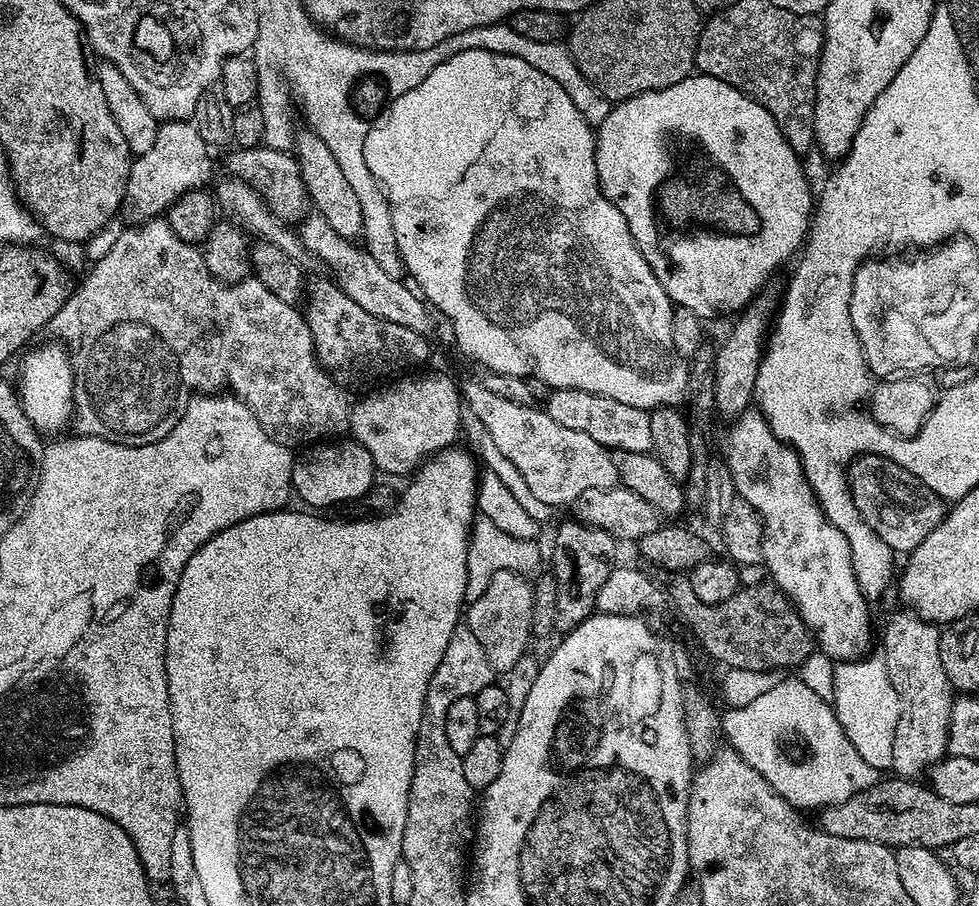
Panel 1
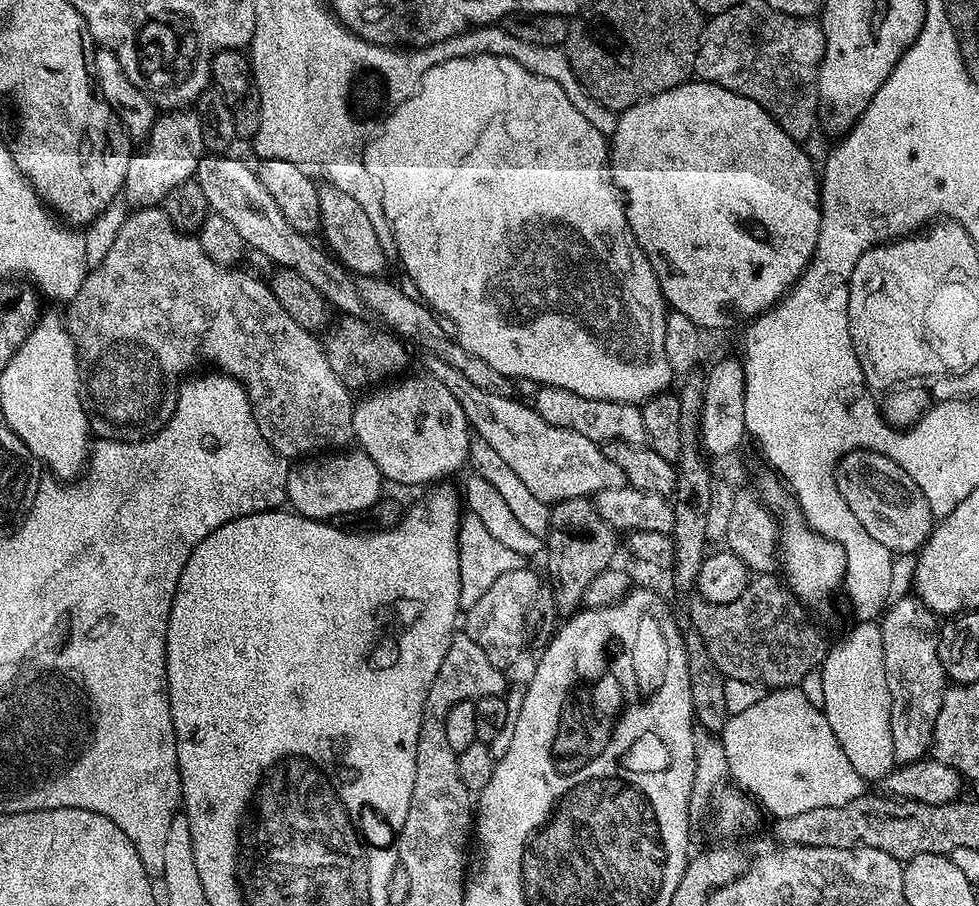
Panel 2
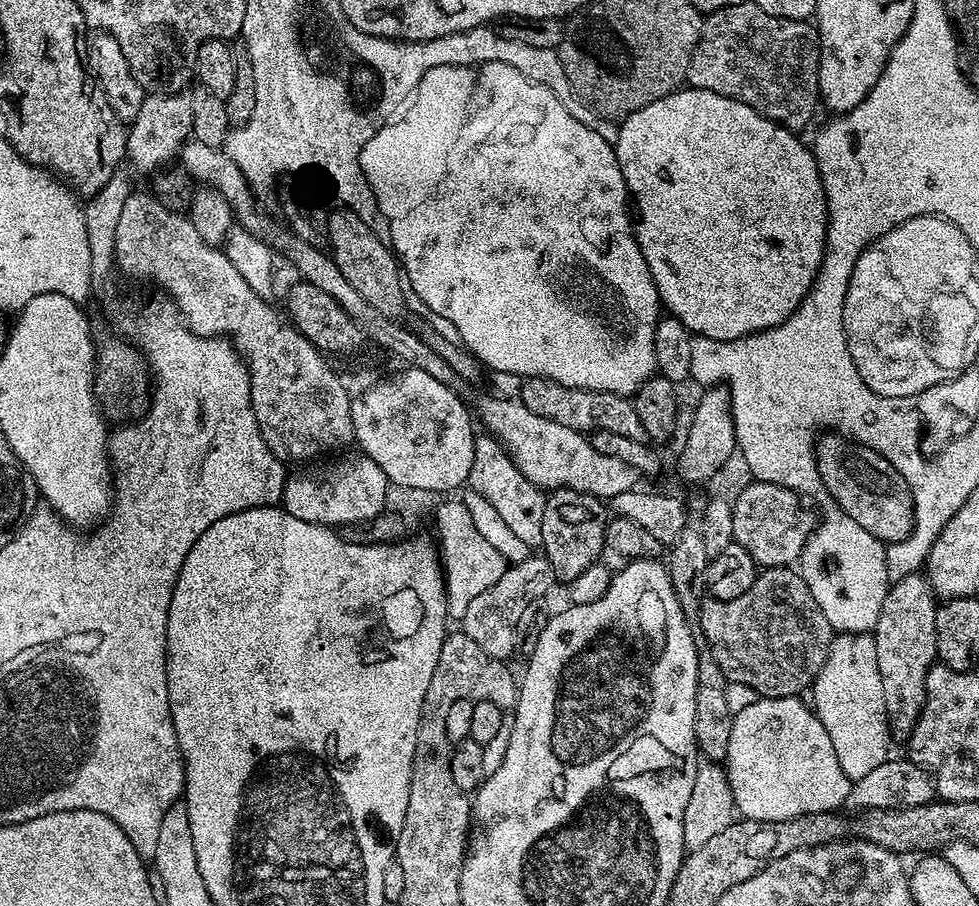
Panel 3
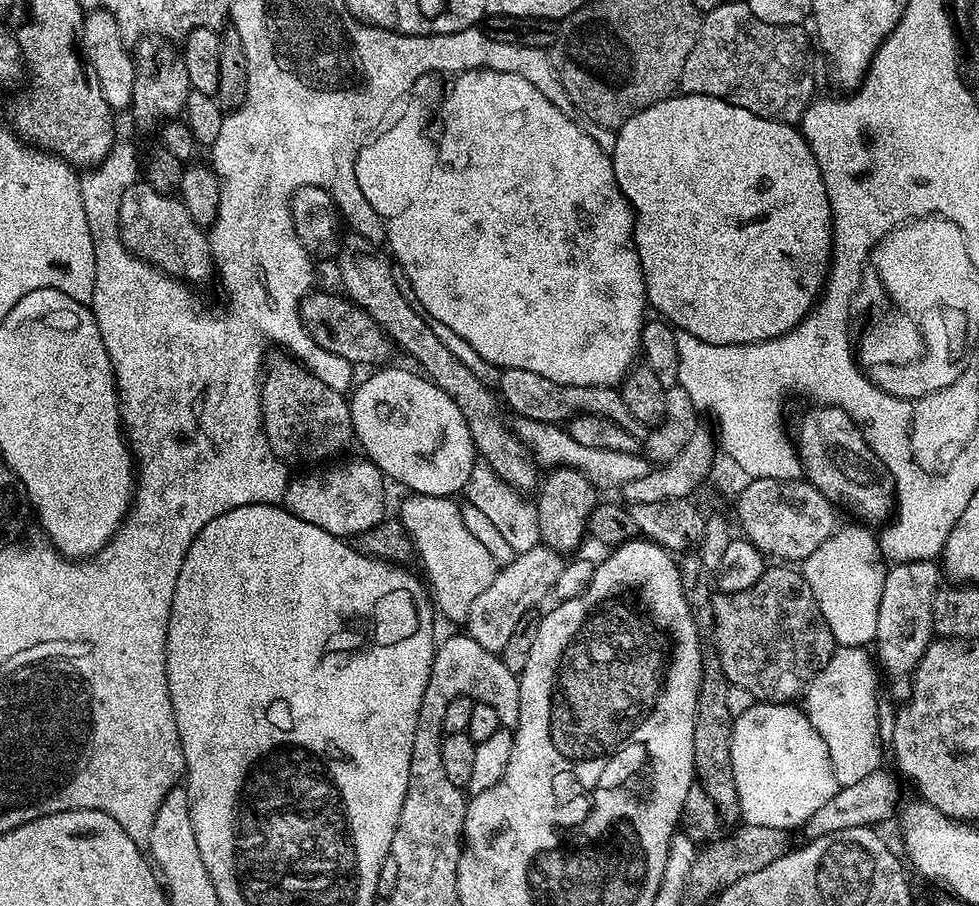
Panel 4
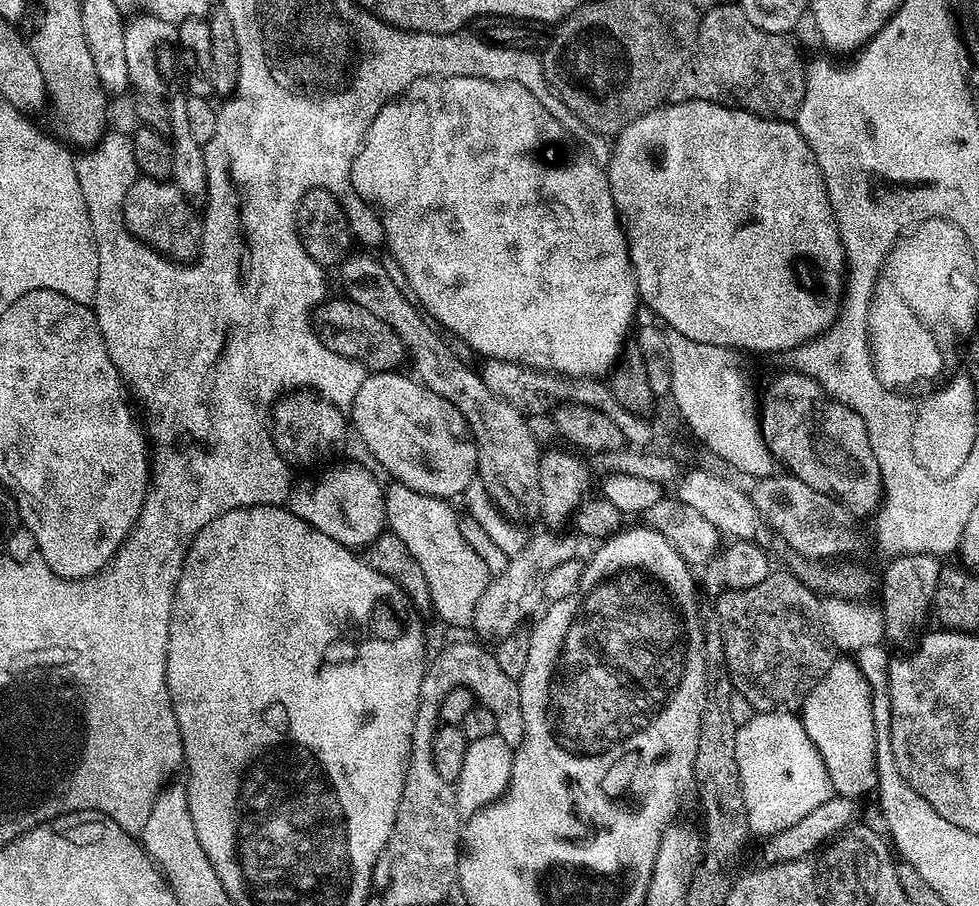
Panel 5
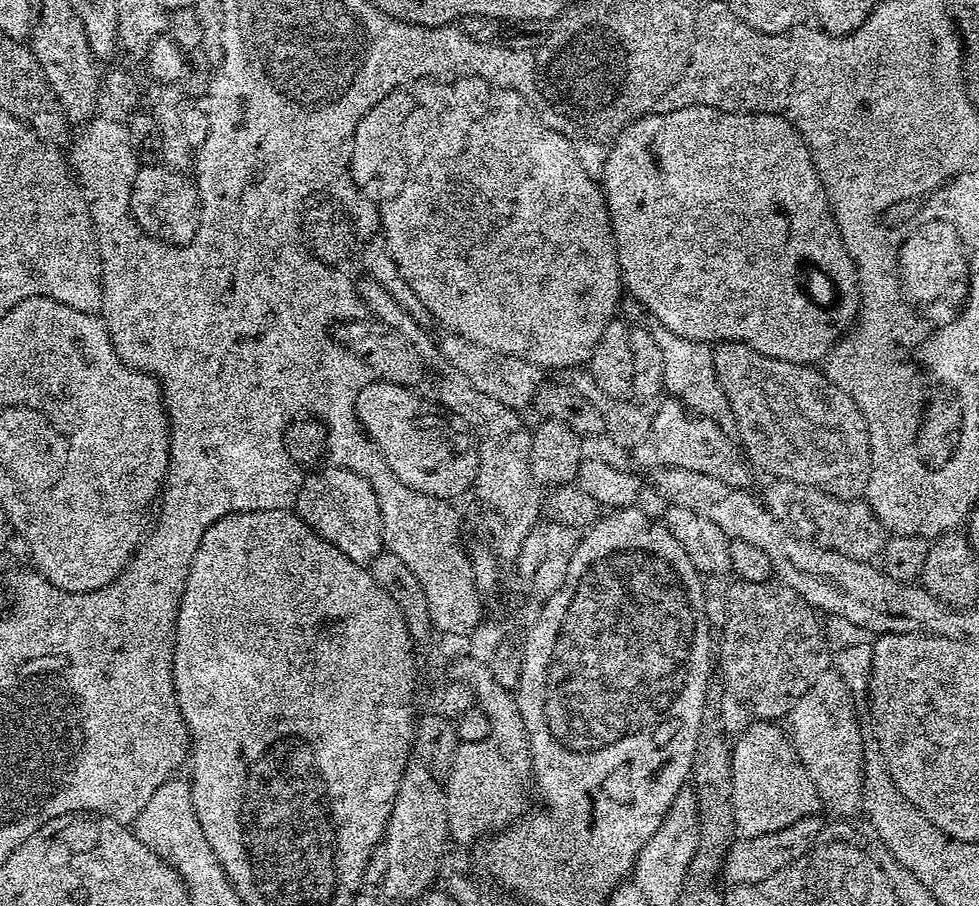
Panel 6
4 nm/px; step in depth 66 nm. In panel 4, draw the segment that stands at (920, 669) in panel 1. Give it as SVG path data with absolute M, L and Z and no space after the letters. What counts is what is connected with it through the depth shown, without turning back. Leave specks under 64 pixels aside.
M931 560L893 563L885 571L874 649L880 655L880 664L886 671L911 673L932 643L932 603L936 589L942 584L940 576L942 577L941 569Z

